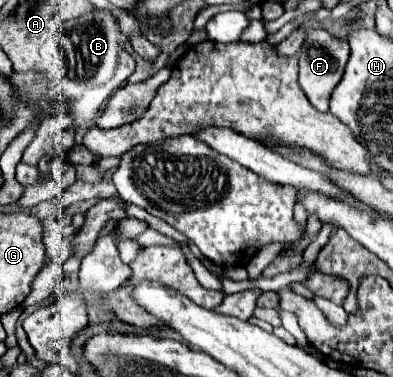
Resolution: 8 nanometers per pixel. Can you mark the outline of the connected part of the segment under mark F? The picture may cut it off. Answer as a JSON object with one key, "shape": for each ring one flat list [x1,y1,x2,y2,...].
{"shape":[[309,29,305,35,305,41,299,49,299,85,303,93,307,95,309,103,317,111,329,111,329,95,335,89,335,85,343,77,345,63,349,59,349,43,337,37,331,37,325,29]]}

